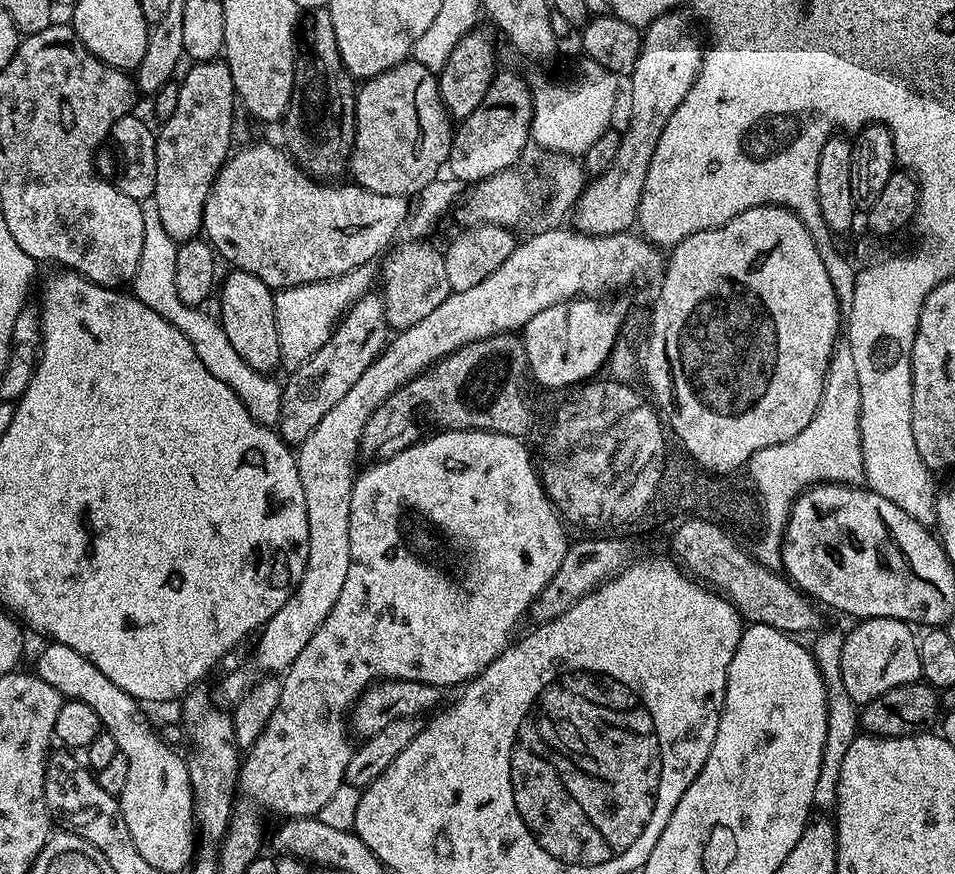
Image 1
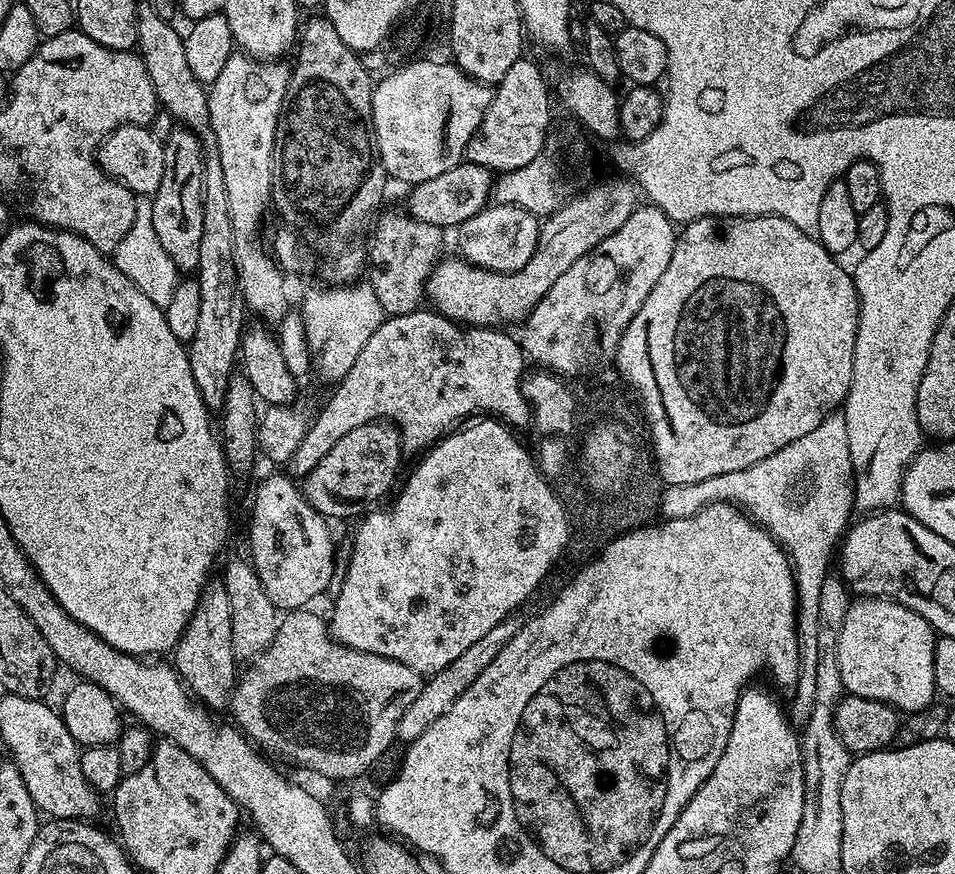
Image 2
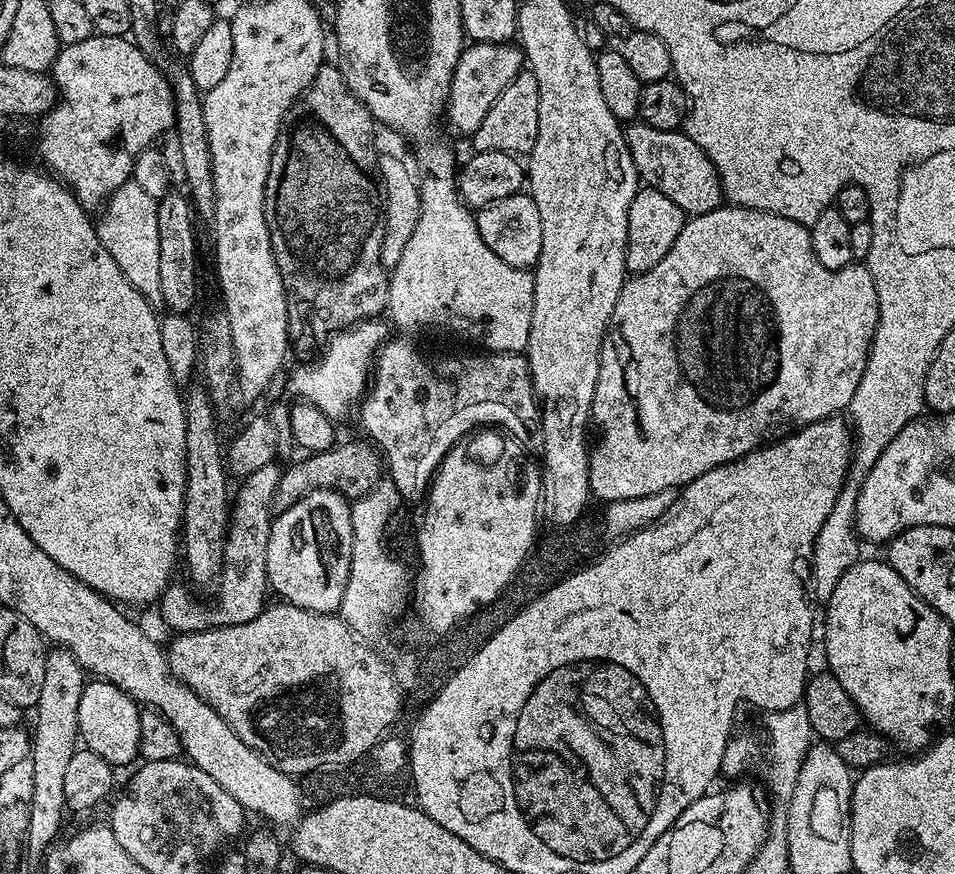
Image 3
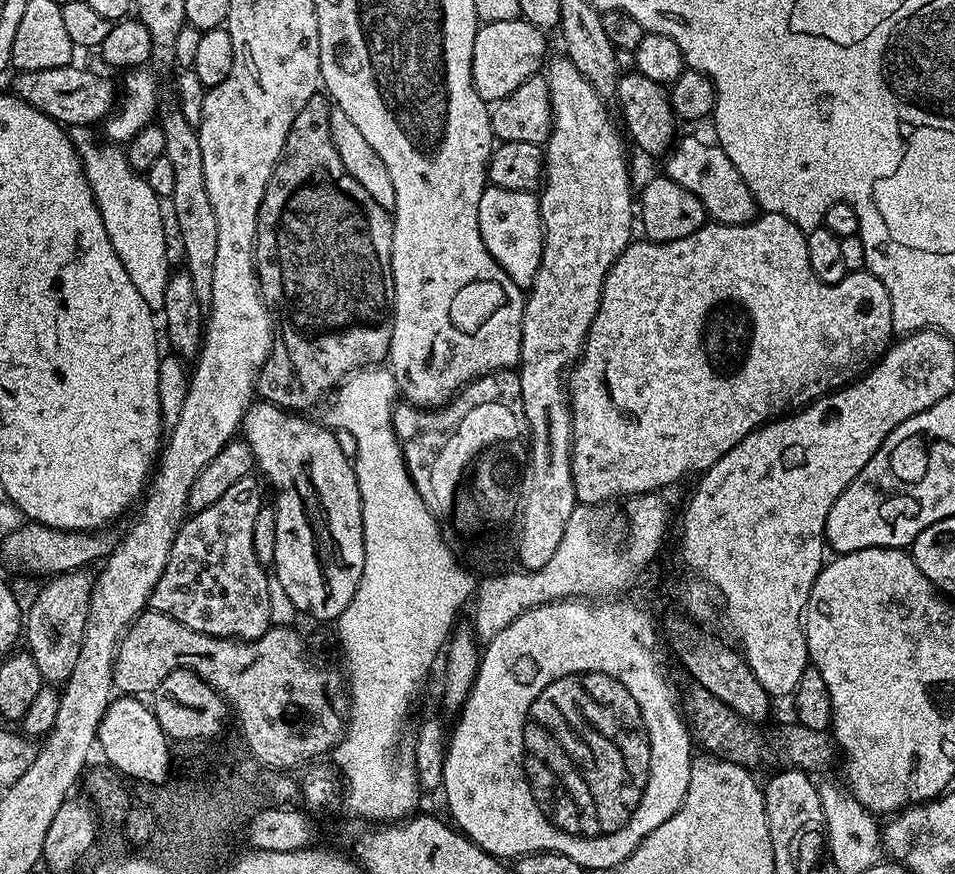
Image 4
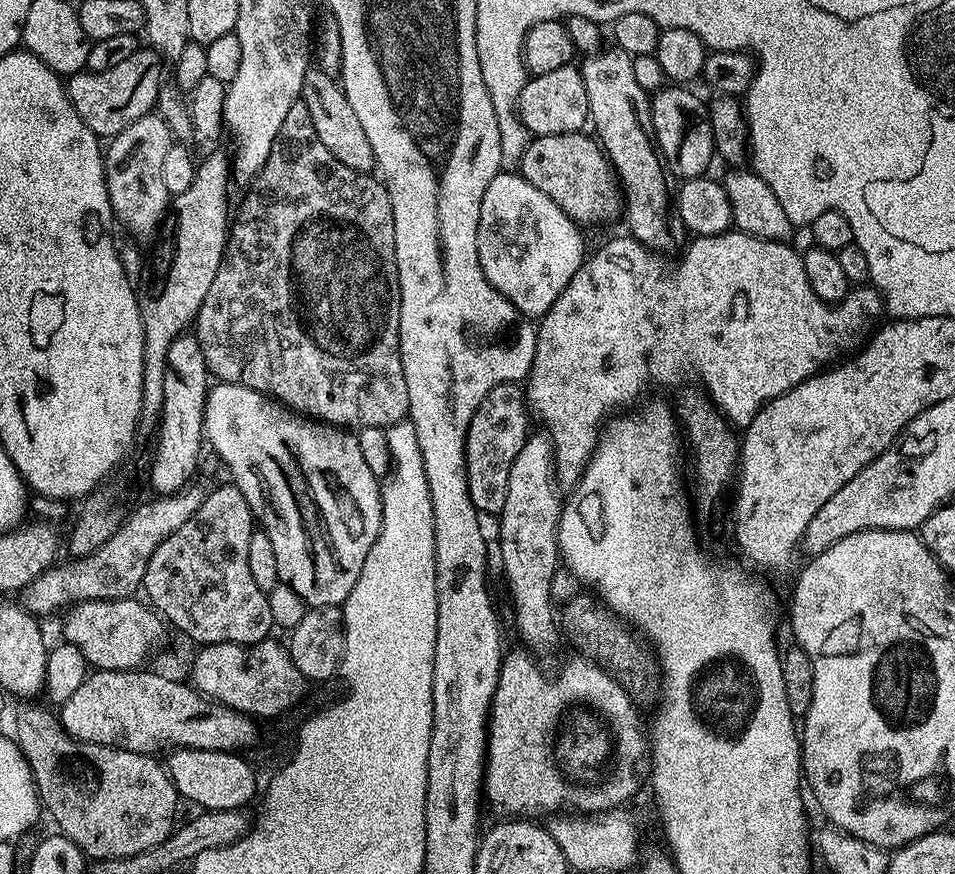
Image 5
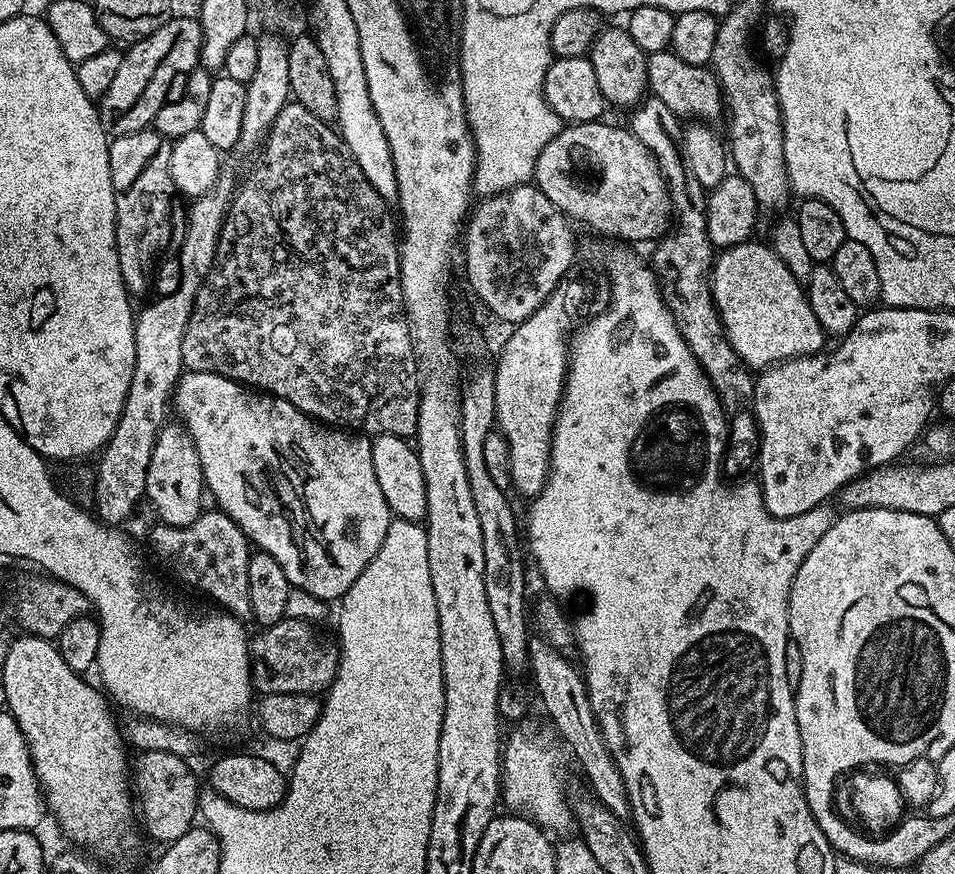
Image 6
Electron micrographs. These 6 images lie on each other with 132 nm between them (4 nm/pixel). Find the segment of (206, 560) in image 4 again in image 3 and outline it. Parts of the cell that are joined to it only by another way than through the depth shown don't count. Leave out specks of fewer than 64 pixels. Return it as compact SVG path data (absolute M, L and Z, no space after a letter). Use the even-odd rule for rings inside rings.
M272 461L267 463L266 466L262 466L260 470L254 470L254 472L246 477L243 477L242 483L243 484L237 494L235 491L233 500L232 500L232 507L230 510L230 517L229 517L229 525L228 525L228 533L225 536L225 543L224 543L224 564L221 568L221 573L218 577L218 585L216 590L218 590L218 604L216 606L216 610L204 610L196 601L193 600L189 590L184 586L175 586L175 584L169 585L167 588L164 589L163 594L160 596L158 601L158 609L160 608L160 616L163 622L170 628L174 629L175 633L178 634L187 634L189 632L203 632L208 628L216 628L216 627L224 627L226 625L242 625L246 622L253 621L254 618L258 616L261 612L264 611L266 607L266 601L264 598L266 594L268 595L268 571L266 570L266 548L269 546L269 534L271 532L271 521L272 521L272 502L274 496L274 489L278 486L278 480L282 474L281 465L279 465L277 461Z

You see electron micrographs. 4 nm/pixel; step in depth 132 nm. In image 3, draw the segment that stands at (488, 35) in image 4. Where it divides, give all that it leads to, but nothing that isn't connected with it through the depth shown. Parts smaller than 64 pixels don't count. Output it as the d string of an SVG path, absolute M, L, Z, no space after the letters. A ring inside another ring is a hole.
M469 43L461 52L456 69L450 82L446 120L458 131L471 134L482 126L482 118L486 118L490 106L494 106L494 98L514 82L514 78L525 67L524 53L515 43L477 44Z

